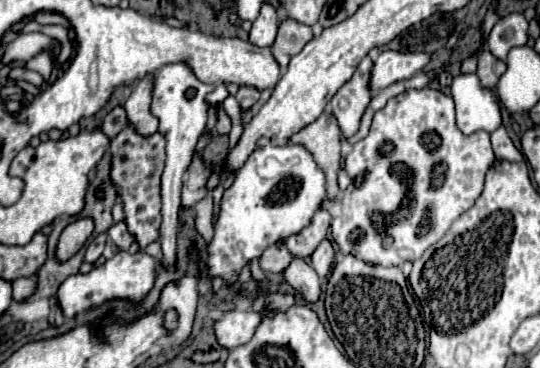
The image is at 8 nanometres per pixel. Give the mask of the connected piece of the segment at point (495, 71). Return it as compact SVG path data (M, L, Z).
M483 50L479 54L477 76L479 76L483 88L495 90L497 88L497 82L499 82L499 78L501 78L503 72L505 72L505 62L493 58L493 54L489 54L489 50Z

